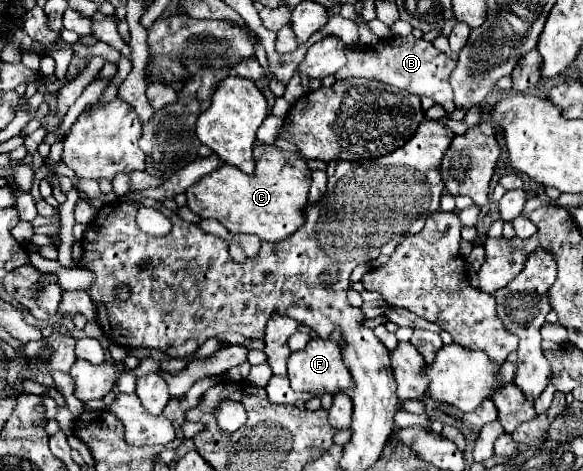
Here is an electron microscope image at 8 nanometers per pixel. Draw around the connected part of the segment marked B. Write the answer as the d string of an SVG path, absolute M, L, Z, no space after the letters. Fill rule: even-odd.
M393 35L393 37L381 39L375 47L367 47L367 45L345 47L345 53L347 53L347 65L333 75L335 81L349 79L349 77L377 79L377 81L383 81L397 89L415 93L419 97L423 97L423 95L431 97L435 103L441 103L445 107L445 111L455 109L449 75L457 63L447 53L433 47L431 41L415 39L413 35L407 35L407 37Z

